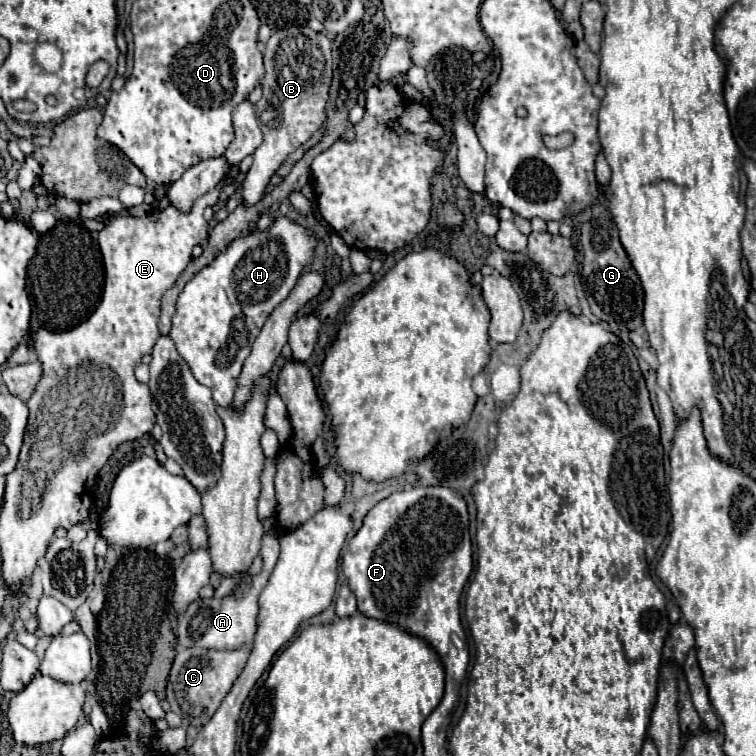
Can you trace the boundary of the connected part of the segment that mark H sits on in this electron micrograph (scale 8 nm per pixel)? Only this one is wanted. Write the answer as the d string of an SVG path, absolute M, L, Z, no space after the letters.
M278 217L266 231L250 231L246 237L234 239L224 253L220 253L210 265L198 271L182 289L176 303L176 315L172 317L170 339L194 373L196 381L212 389L212 397L218 405L226 407L232 401L236 377L240 375L244 359L250 355L254 339L258 337L270 313L290 295L304 267L312 263L318 241L320 239L314 231L308 231L292 219Z

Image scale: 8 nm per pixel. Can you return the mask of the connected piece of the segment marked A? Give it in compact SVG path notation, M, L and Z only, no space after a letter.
M264 535L262 537L262 547L264 547L264 569L260 575L246 579L240 585L240 591L234 591L232 595L224 597L222 601L218 599L198 599L188 607L188 611L178 619L176 627L176 639L180 647L206 647L206 649L216 649L216 651L230 651L234 647L248 647L252 643L252 637L256 633L256 615L258 615L258 595L264 589L268 575L272 573L278 555L280 555L280 545L276 535Z

